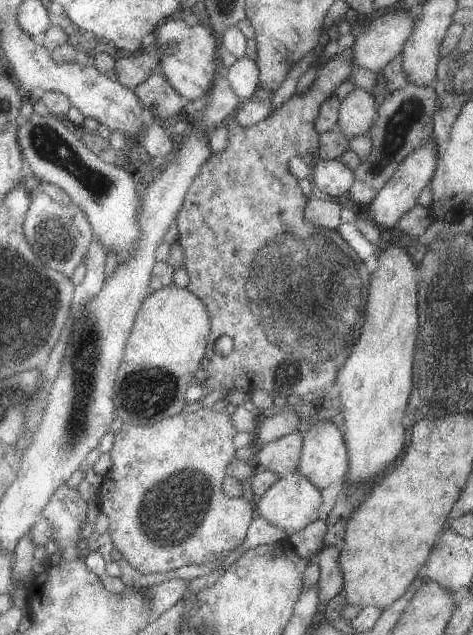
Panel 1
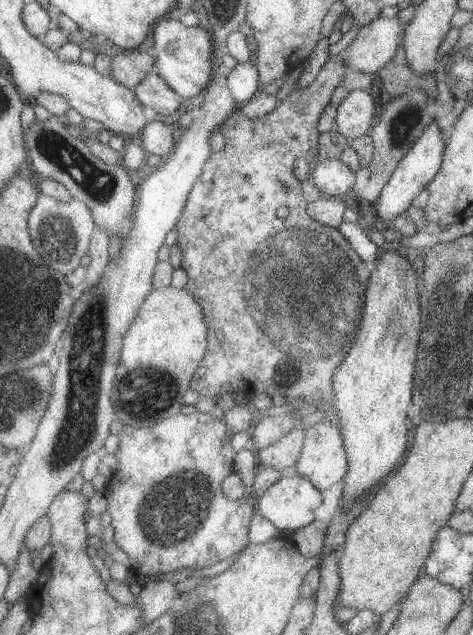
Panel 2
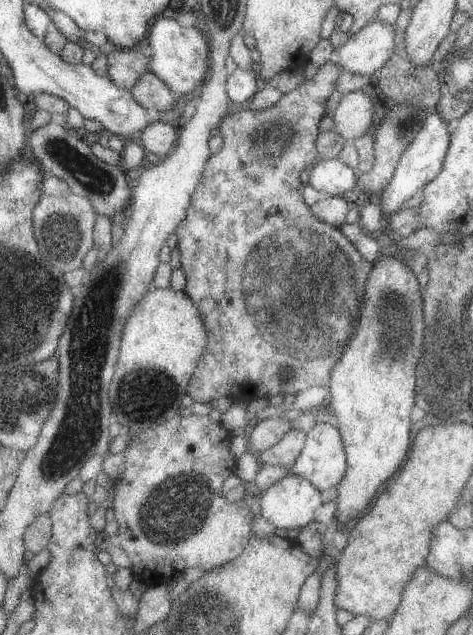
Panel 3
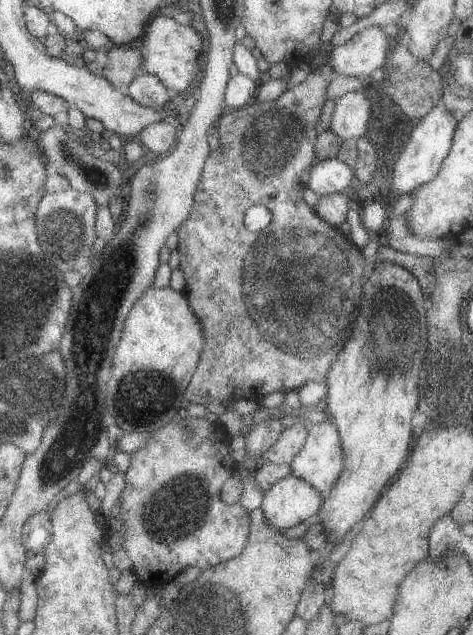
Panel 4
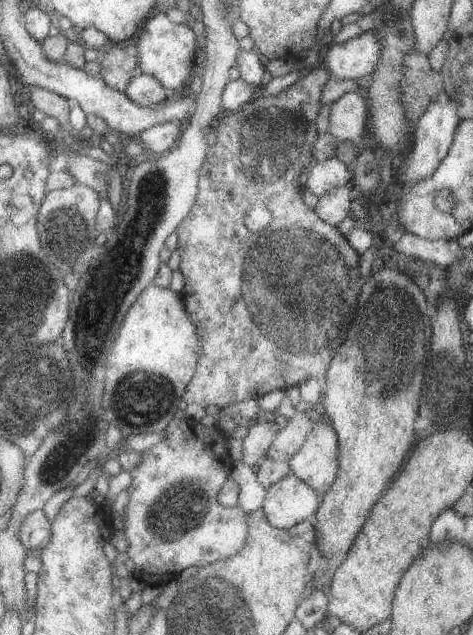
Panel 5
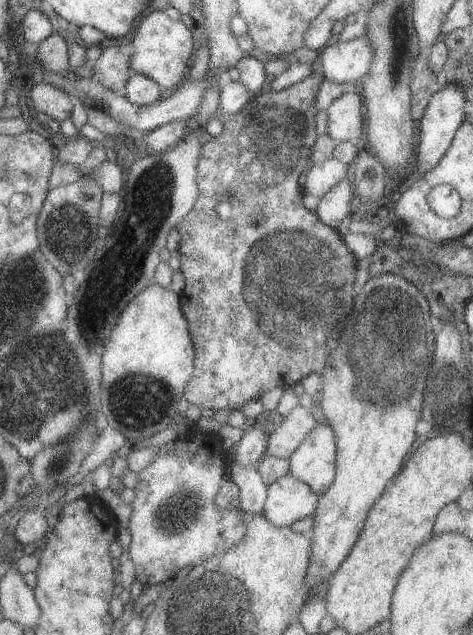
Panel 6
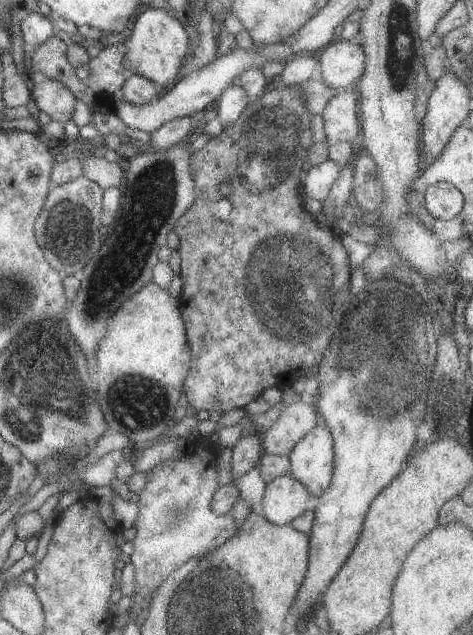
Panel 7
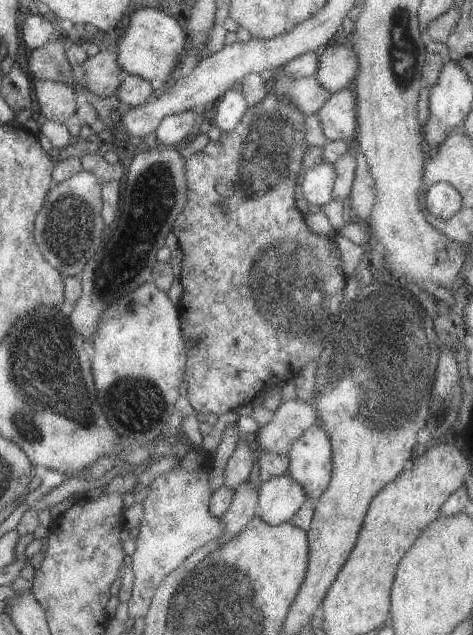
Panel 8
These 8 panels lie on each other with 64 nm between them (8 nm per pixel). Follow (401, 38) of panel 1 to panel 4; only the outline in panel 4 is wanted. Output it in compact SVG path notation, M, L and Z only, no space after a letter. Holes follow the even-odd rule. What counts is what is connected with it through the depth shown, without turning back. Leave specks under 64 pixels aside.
M371 26L351 36L345 44L333 48L325 60L337 76L377 76L387 62L391 50L391 38L379 26Z

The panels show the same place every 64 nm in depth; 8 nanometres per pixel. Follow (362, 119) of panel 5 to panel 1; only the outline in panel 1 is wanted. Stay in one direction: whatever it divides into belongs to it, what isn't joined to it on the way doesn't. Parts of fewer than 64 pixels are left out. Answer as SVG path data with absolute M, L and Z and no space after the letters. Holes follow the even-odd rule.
M355 88L341 100L335 128L341 130L347 138L363 136L373 126L371 120L375 114L377 114L377 106L373 102L371 92L363 88Z

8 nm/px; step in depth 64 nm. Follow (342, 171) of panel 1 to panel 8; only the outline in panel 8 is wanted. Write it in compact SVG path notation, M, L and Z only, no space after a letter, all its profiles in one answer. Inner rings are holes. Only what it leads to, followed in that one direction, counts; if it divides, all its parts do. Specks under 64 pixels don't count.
M319 164L311 170L305 170L299 176L299 190L301 196L307 200L309 206L325 206L331 200L331 190L335 184L335 168L333 164Z

